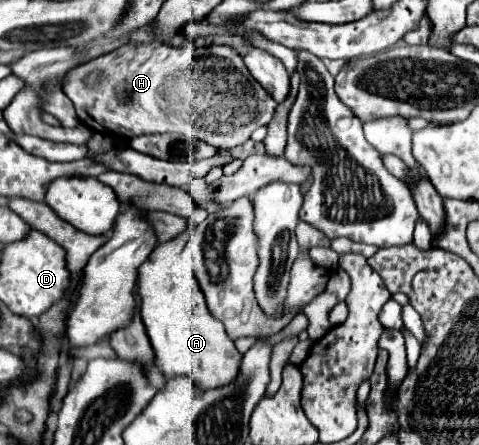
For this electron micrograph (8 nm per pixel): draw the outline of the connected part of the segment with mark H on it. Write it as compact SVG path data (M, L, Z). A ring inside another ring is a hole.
M125 44L73 68L65 76L63 90L73 100L79 120L97 132L123 138L179 132L191 140L205 140L217 150L243 144L253 130L273 120L277 108L277 102L245 70L241 54L221 44L207 48ZM97 66L107 76L99 86L89 88L83 78Z

